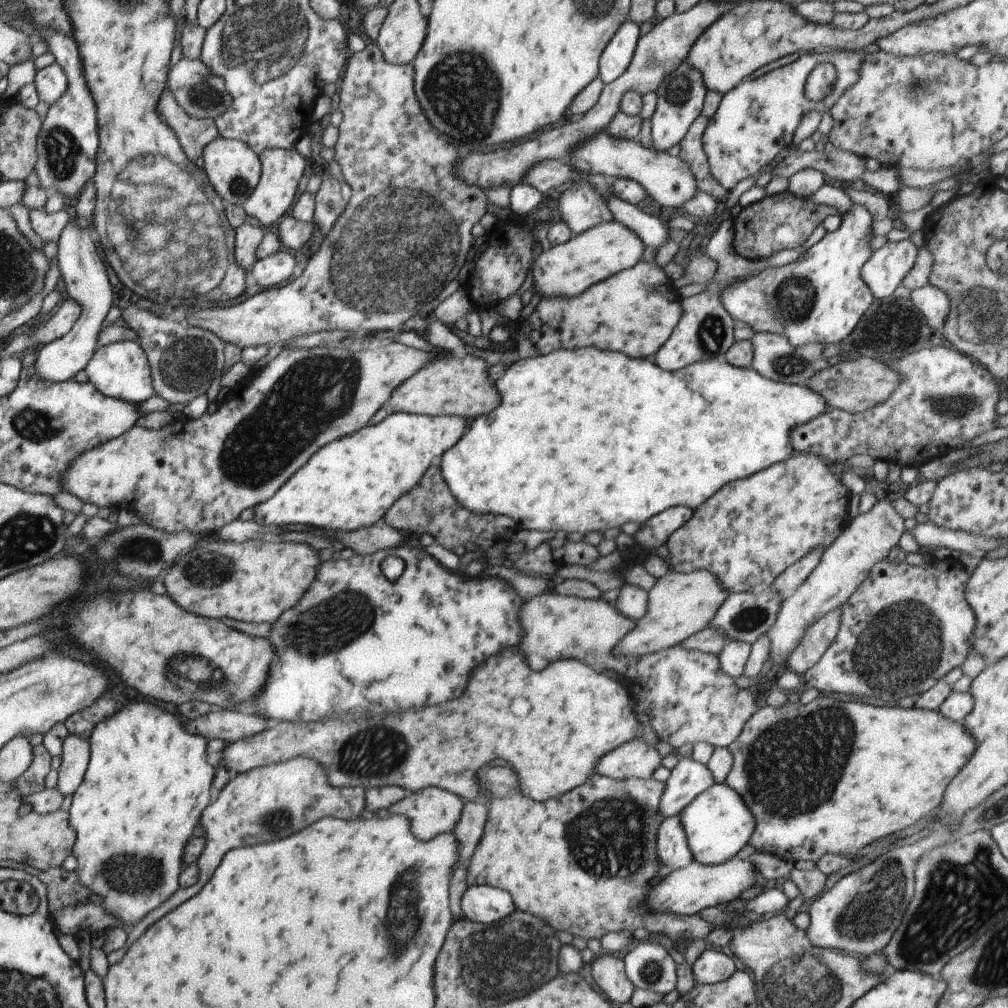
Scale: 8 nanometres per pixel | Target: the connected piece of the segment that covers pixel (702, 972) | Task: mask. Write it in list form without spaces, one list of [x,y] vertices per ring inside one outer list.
[[[710,946],[700,954],[692,970],[696,982],[705,985],[728,980],[737,971],[736,962],[730,956]]]

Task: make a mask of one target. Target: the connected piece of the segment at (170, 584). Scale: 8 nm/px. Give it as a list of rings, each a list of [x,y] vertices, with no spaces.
[[[260,539],[248,542],[208,542],[195,546],[182,554],[172,566],[172,570],[162,579],[166,592],[180,608],[188,612],[212,619],[234,619],[246,623],[272,624],[282,612],[294,608],[310,584],[316,580],[318,566],[322,564],[320,554],[309,544],[296,542],[268,542]]]

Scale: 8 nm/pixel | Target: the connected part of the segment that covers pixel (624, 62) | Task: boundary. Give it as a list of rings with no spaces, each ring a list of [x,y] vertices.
[[[624,20],[624,24],[616,30],[616,34],[600,55],[599,77],[604,85],[610,84],[626,72],[638,46],[638,40],[639,25],[632,20]]]

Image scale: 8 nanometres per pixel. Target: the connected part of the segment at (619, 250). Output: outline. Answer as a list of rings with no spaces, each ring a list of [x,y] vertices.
[[[618,221],[603,222],[586,230],[582,234],[573,235],[568,242],[550,247],[549,250],[538,255],[532,264],[533,283],[531,290],[540,293],[542,299],[576,298],[593,284],[606,280],[609,276],[622,270],[632,268],[640,258],[646,255],[646,246],[631,228],[626,228],[624,223]]]

